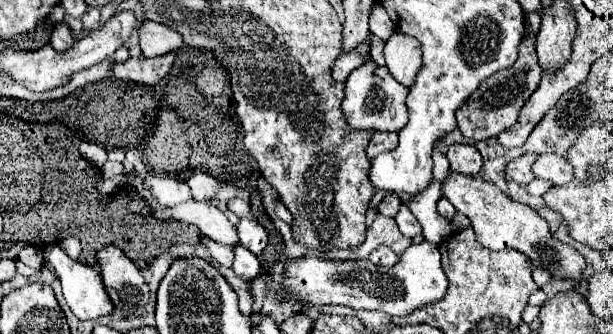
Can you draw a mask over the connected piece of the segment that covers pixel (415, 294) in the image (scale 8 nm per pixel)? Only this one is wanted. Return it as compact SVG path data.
M423 241L411 245L393 267L379 267L371 261L323 261L305 257L287 265L289 279L285 281L287 293L323 305L337 303L353 309L379 309L391 317L405 317L421 307L441 301L447 293L447 275L441 269L441 255L437 245Z

